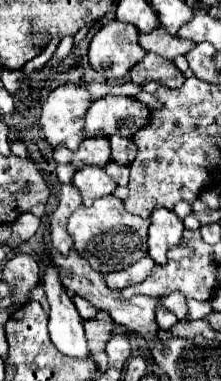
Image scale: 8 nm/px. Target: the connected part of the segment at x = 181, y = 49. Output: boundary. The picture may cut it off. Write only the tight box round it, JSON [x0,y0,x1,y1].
[139,27,195,59]

